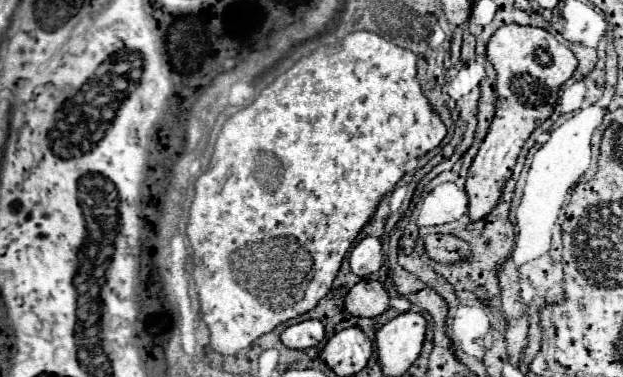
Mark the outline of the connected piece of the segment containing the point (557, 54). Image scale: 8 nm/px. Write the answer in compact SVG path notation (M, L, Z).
M505 24L491 36L487 44L487 60L497 72L497 104L487 136L467 172L465 190L469 196L471 220L481 220L495 208L505 182L513 174L521 146L529 134L553 114L561 84L567 82L577 68L573 52L565 44L559 44L555 36L543 28L519 24Z

